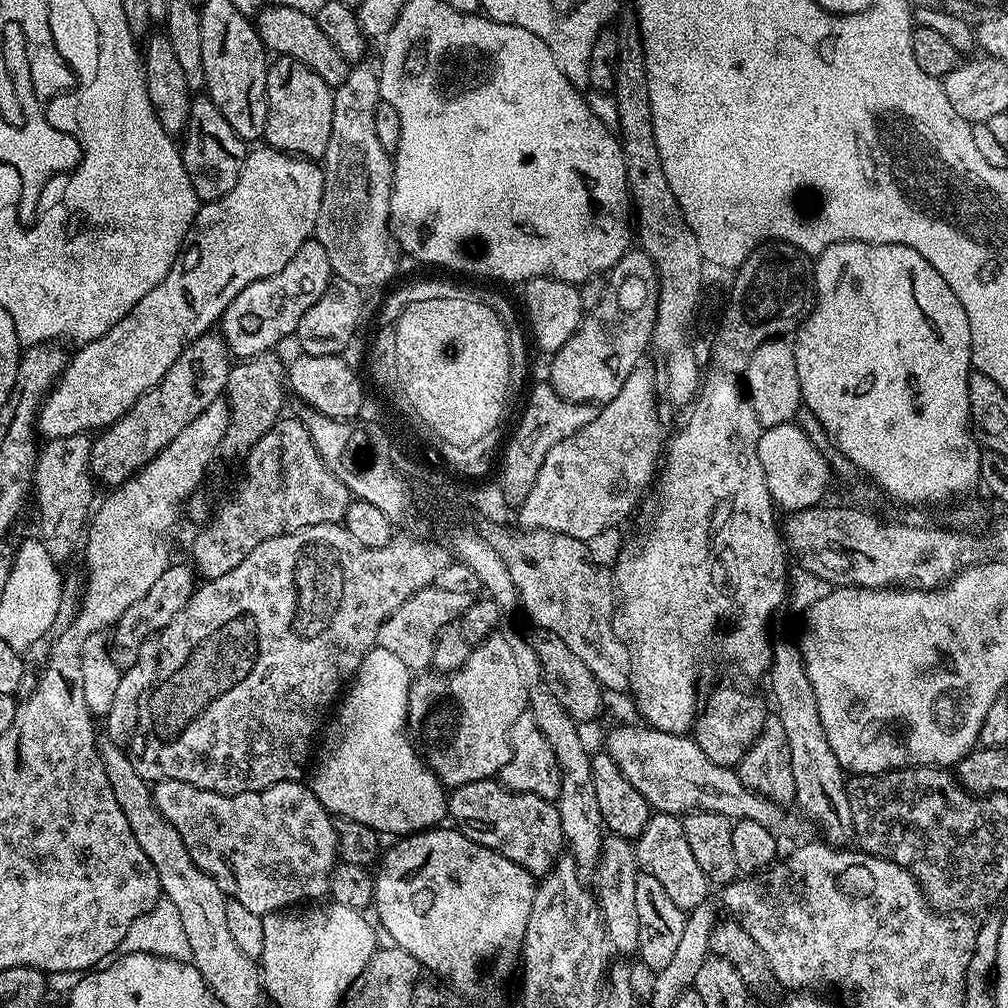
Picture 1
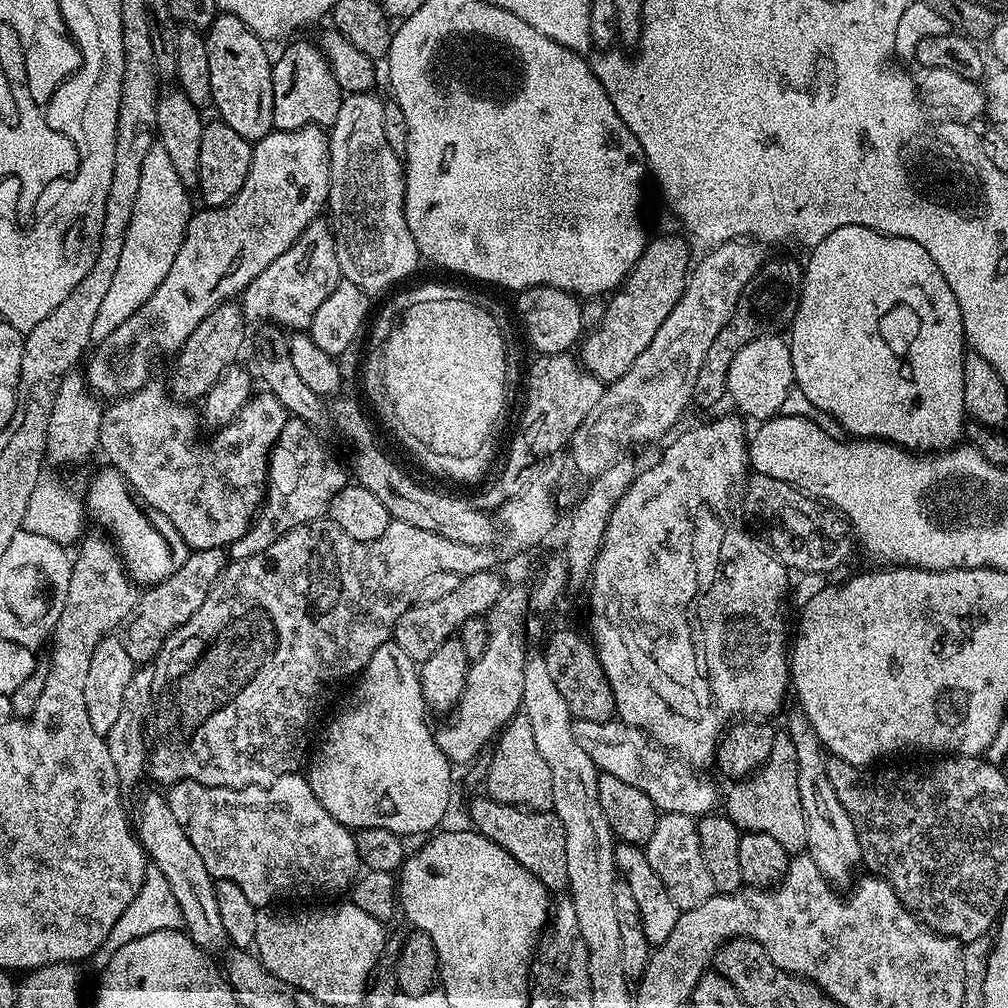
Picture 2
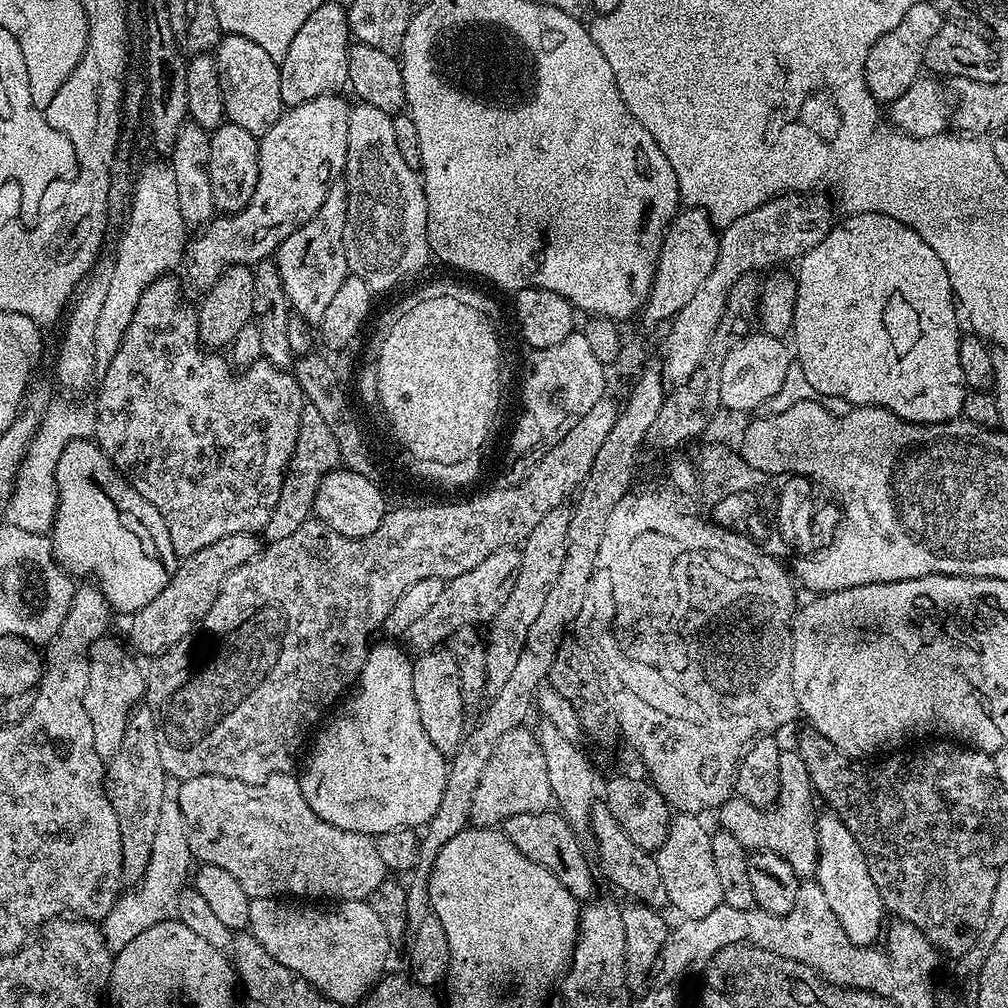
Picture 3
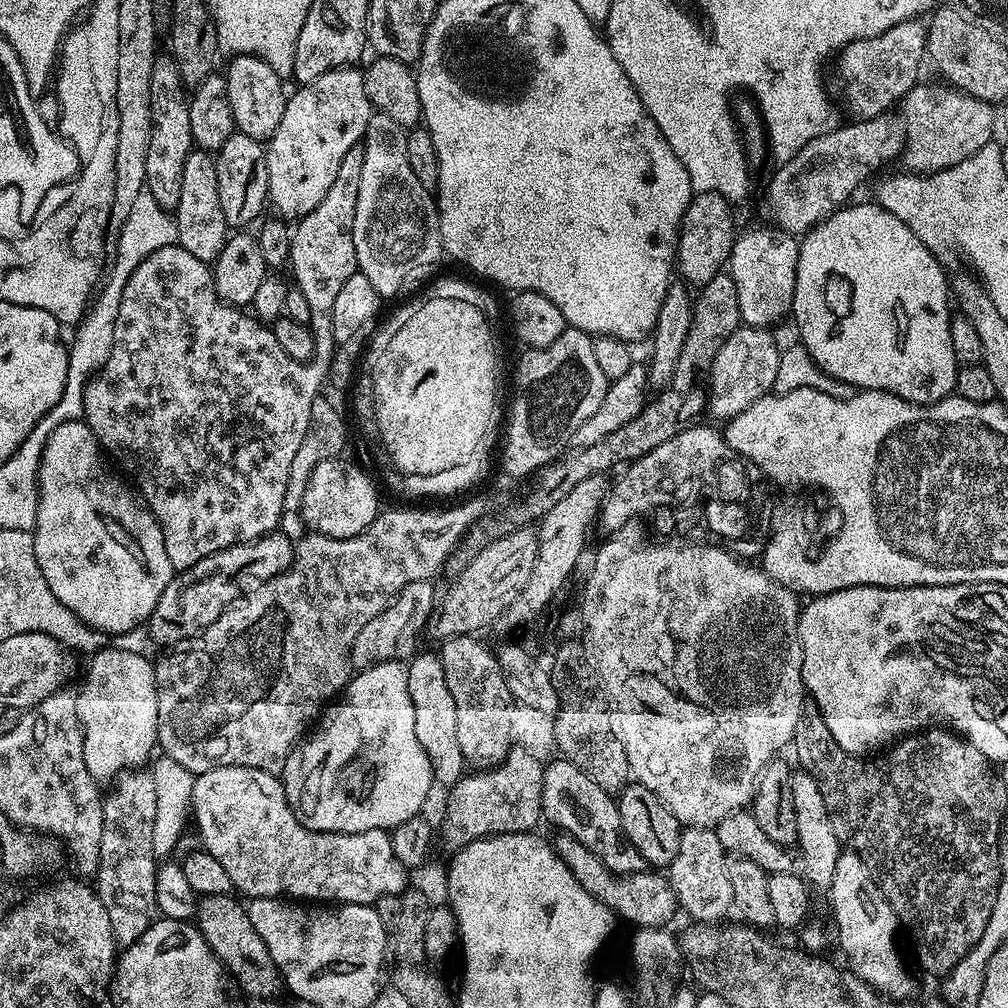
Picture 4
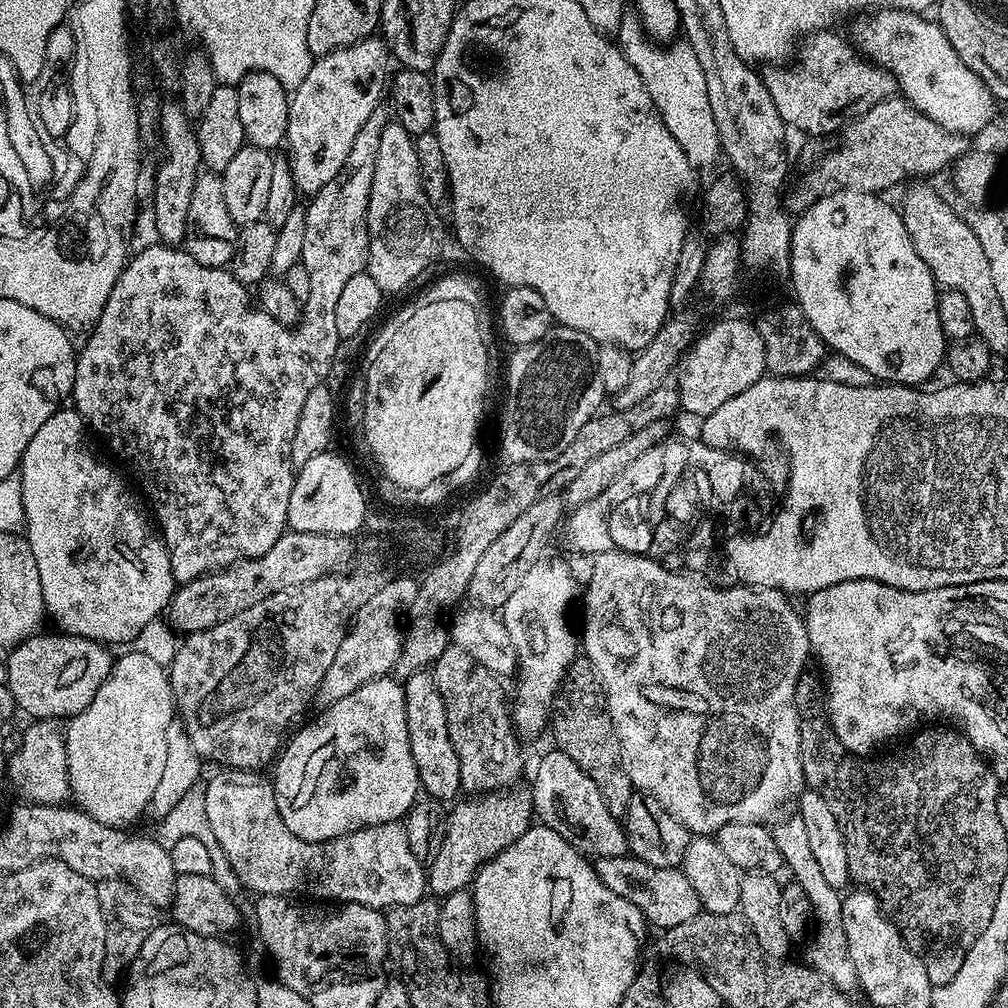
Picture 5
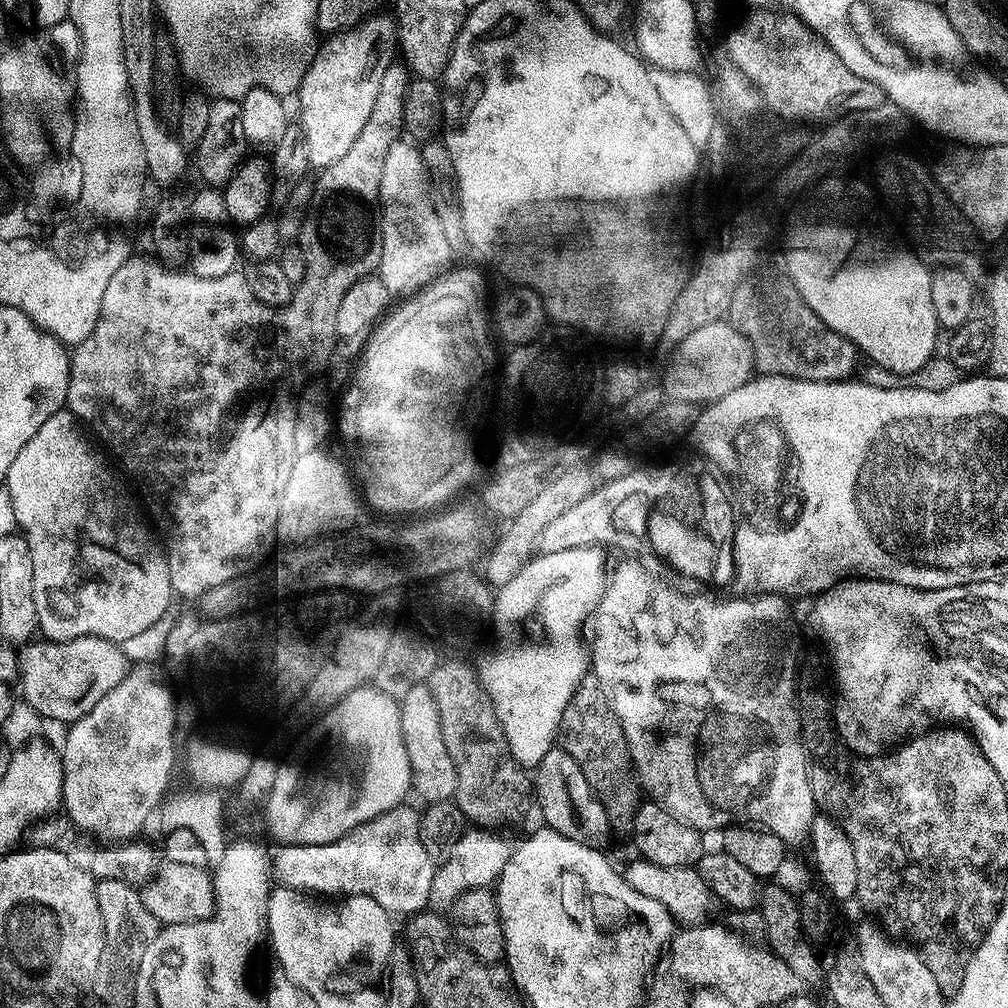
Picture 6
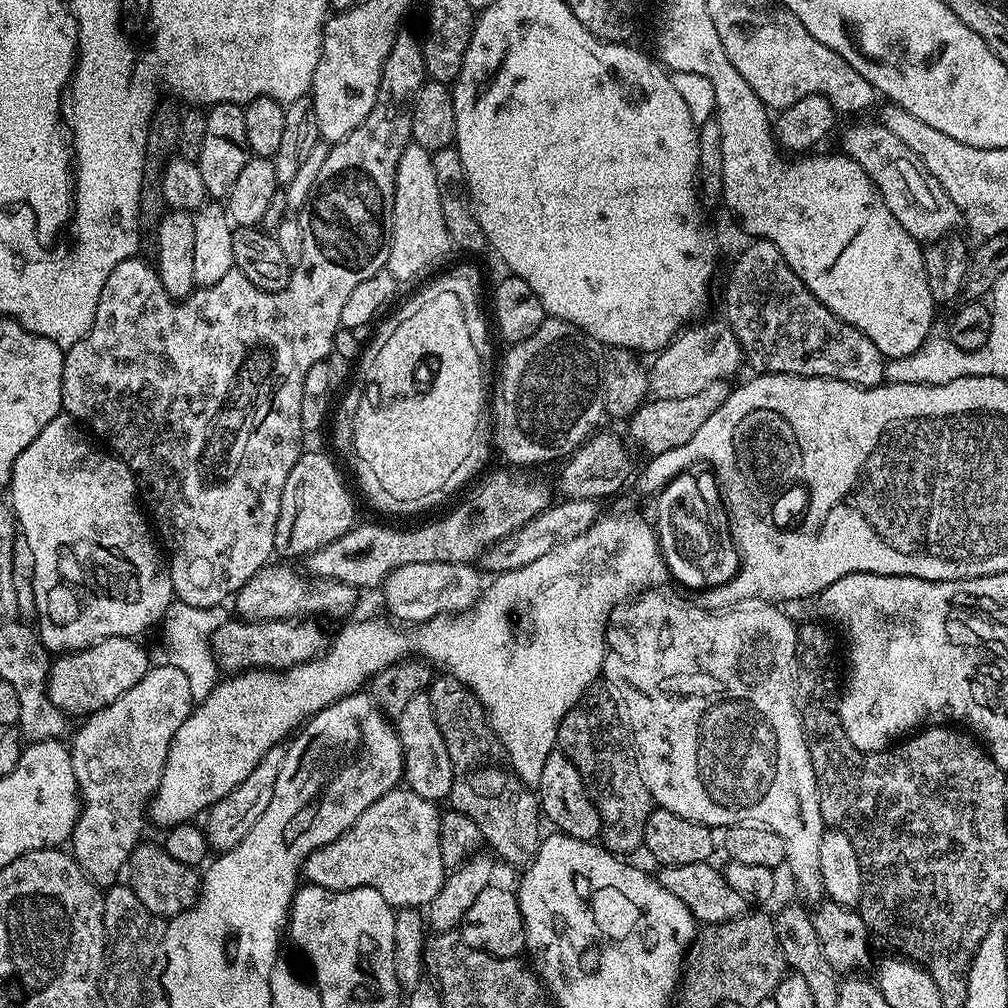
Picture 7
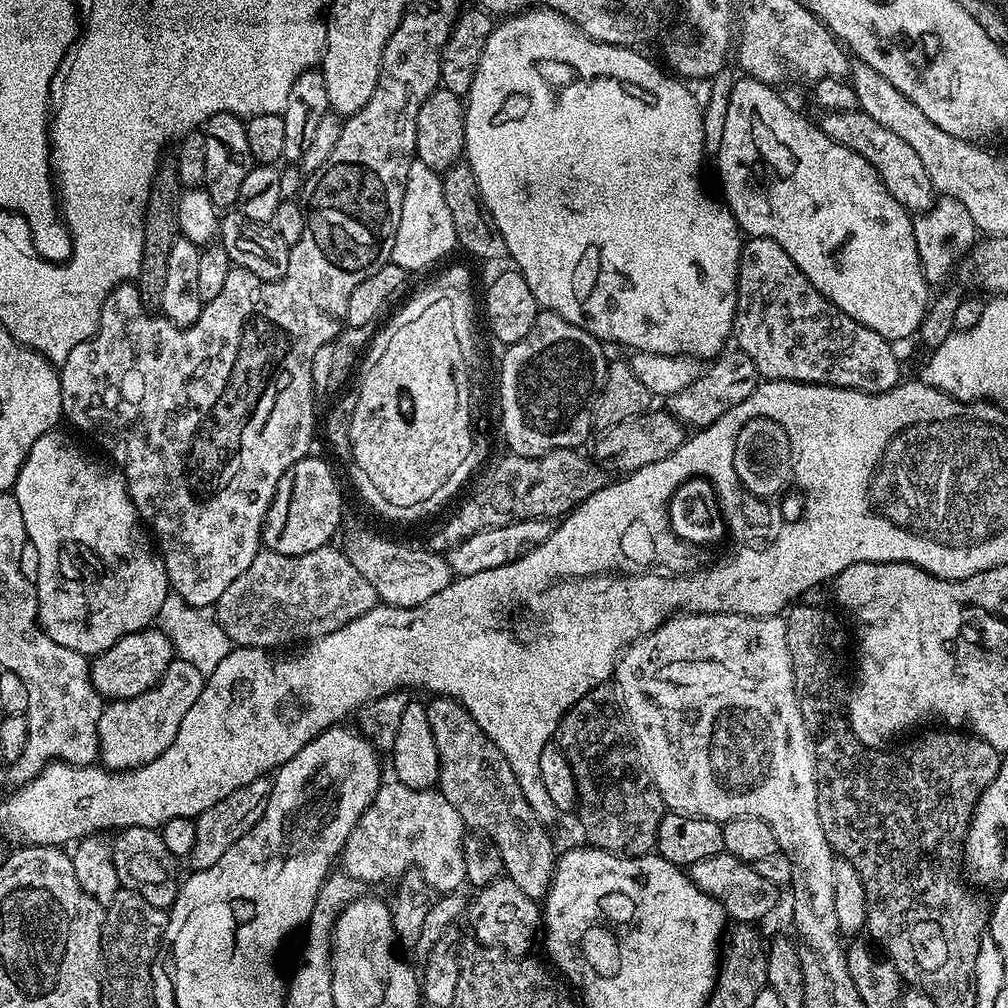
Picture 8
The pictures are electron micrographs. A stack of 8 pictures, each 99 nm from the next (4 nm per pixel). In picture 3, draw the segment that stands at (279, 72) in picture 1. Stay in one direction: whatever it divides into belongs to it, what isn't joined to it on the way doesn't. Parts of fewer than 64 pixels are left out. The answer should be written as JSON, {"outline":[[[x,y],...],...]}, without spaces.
{"outline":[[[326,2],[302,22],[302,30],[294,34],[286,58],[279,61],[282,102],[288,108],[326,96],[348,84],[348,50],[350,33],[345,5]]]}

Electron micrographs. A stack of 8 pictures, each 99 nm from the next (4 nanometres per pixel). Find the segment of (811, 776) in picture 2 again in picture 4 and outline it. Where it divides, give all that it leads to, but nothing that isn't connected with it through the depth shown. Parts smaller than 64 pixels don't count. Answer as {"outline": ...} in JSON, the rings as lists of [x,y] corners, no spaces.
{"outline":[[[851,850],[841,851],[838,858],[838,866],[834,866],[834,882],[826,889],[826,896],[832,903],[832,916],[836,919],[836,936],[840,939],[840,948],[844,951],[844,956],[848,959],[847,967],[860,980],[865,980],[871,988],[882,996],[889,996],[892,1000],[907,1001],[908,995],[915,990],[916,984],[912,981],[912,976],[908,973],[908,968],[904,965],[904,960],[900,957],[900,952],[896,949],[896,924],[898,928],[898,918],[886,902],[882,890],[876,884],[876,877],[872,875],[872,869],[862,862],[862,858]]]}

